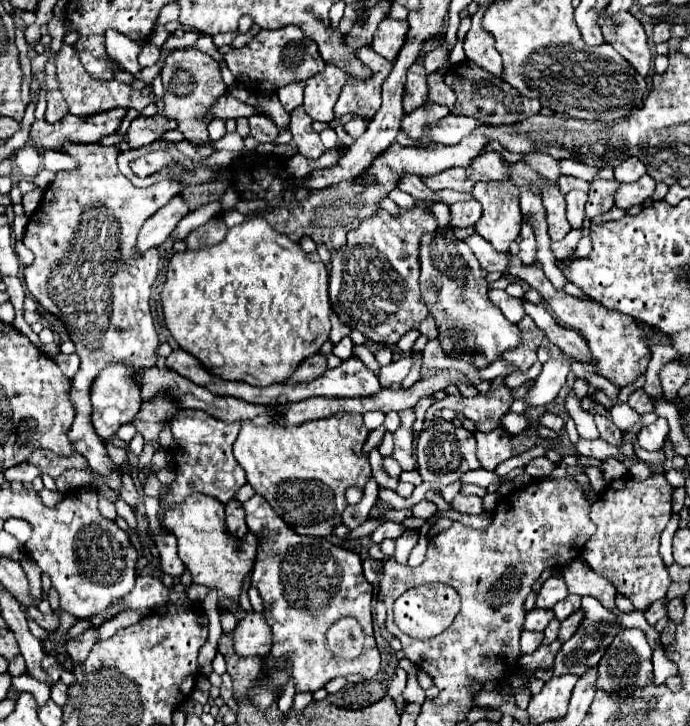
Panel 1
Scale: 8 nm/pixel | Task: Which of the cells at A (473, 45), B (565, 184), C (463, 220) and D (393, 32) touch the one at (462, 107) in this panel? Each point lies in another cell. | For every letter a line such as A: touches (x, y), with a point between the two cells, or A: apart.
A: touches (483, 68)
B: apart
C: apart
D: apart

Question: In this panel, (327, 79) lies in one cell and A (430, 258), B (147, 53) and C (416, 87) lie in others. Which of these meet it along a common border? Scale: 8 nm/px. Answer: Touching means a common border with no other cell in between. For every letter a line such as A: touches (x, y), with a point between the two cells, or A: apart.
A: apart
B: apart
C: apart

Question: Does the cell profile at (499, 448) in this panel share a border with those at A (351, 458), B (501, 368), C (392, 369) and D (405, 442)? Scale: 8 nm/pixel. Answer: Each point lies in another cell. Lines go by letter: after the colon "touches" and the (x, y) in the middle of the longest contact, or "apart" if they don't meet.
A: apart
B: apart
C: apart
D: apart

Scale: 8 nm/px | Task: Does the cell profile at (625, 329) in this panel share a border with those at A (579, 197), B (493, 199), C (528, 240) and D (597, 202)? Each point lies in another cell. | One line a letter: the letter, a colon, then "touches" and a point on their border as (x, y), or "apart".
A: apart
B: touches (489, 243)
C: touches (521, 263)
D: apart

